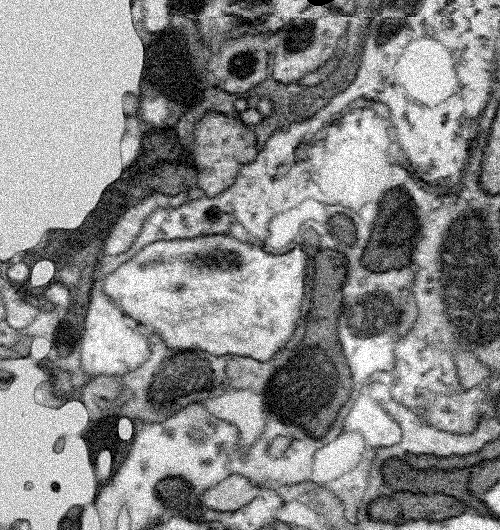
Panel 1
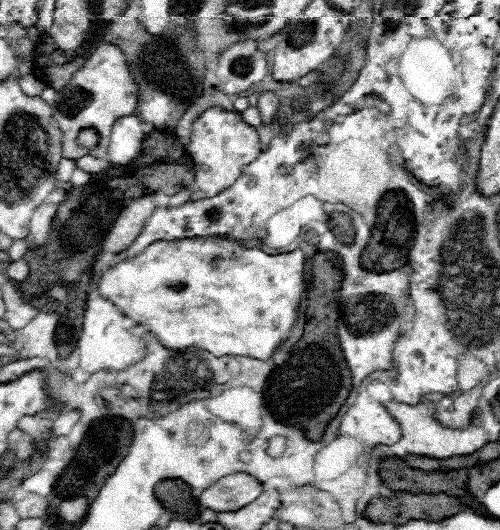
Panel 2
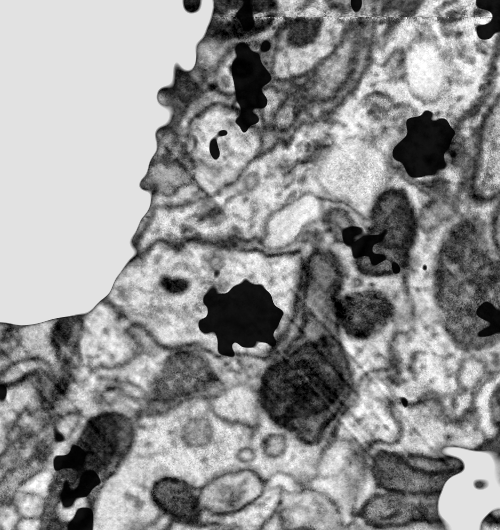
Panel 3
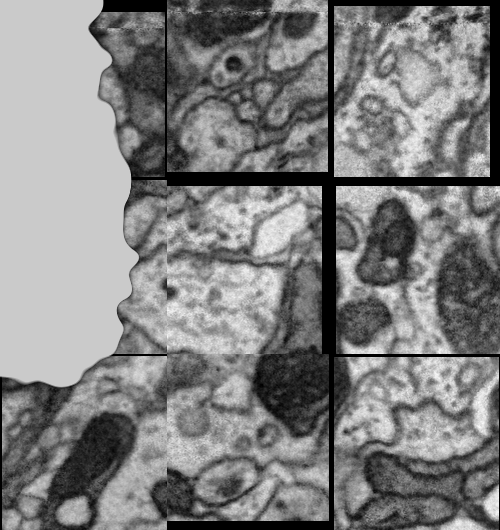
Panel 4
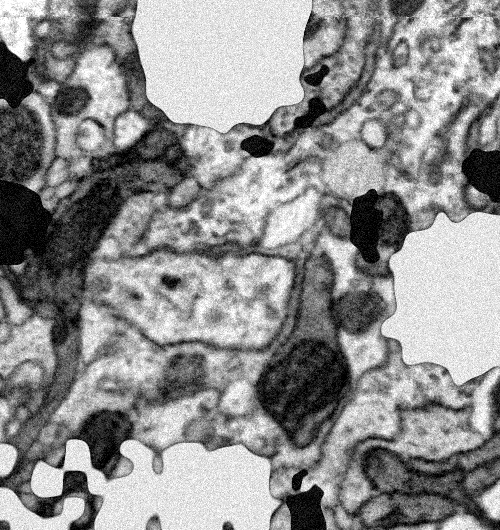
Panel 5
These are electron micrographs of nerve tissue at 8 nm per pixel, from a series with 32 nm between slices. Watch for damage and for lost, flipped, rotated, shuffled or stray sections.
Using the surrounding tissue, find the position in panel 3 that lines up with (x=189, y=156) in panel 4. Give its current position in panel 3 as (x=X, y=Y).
(x=195, y=161)

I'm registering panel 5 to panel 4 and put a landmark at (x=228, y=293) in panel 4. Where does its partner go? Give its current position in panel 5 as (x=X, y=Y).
(x=239, y=284)

